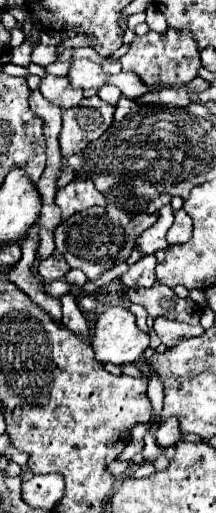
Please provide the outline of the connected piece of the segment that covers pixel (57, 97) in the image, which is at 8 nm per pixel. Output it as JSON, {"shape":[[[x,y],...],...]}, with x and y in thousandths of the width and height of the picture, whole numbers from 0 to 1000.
{"shape":[[[218,146],[208,154],[190,154],[181,177],[199,181],[208,193],[227,193],[245,205],[264,205],[273,212],[329,212],[347,205],[366,205],[366,197],[384,193],[384,177],[338,173],[319,166],[310,150],[255,150],[255,146]]]}

